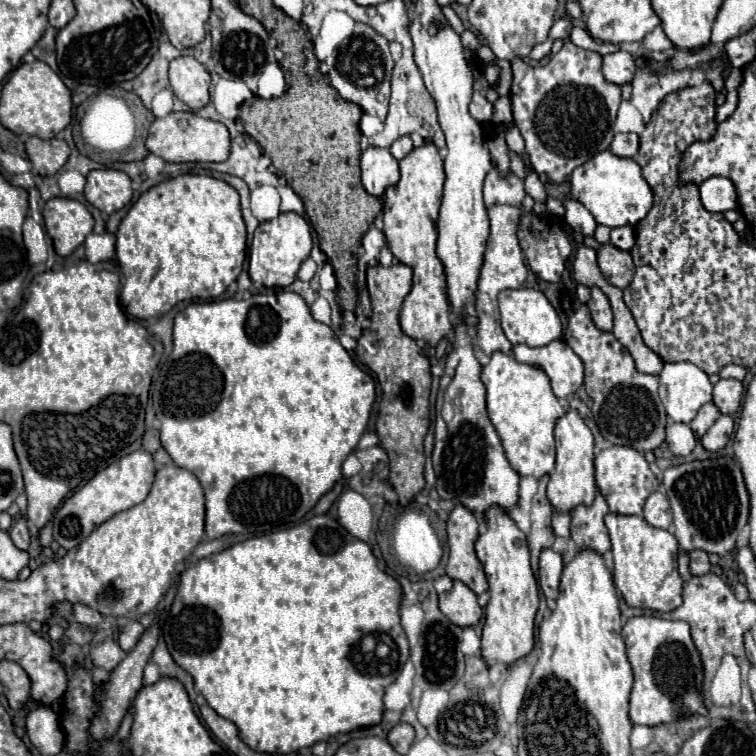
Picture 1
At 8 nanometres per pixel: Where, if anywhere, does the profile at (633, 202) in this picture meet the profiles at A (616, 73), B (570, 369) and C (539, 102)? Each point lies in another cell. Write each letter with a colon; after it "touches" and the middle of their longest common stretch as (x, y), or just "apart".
A: apart
B: apart
C: touches (589, 159)

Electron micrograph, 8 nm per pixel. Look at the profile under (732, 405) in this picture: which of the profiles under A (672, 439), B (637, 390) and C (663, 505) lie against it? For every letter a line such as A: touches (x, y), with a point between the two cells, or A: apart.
A: apart
B: apart
C: apart

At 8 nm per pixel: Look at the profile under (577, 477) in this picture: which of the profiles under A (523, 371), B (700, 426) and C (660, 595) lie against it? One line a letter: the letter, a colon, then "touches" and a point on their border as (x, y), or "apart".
A: touches (554, 441)
B: apart
C: apart

